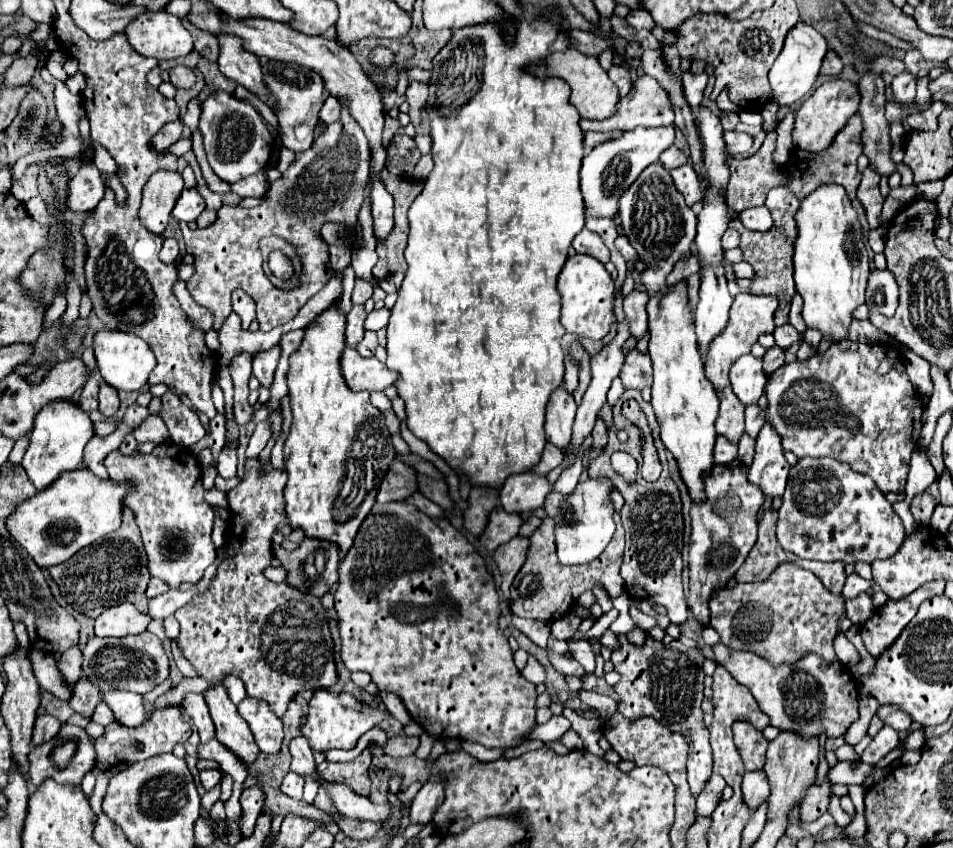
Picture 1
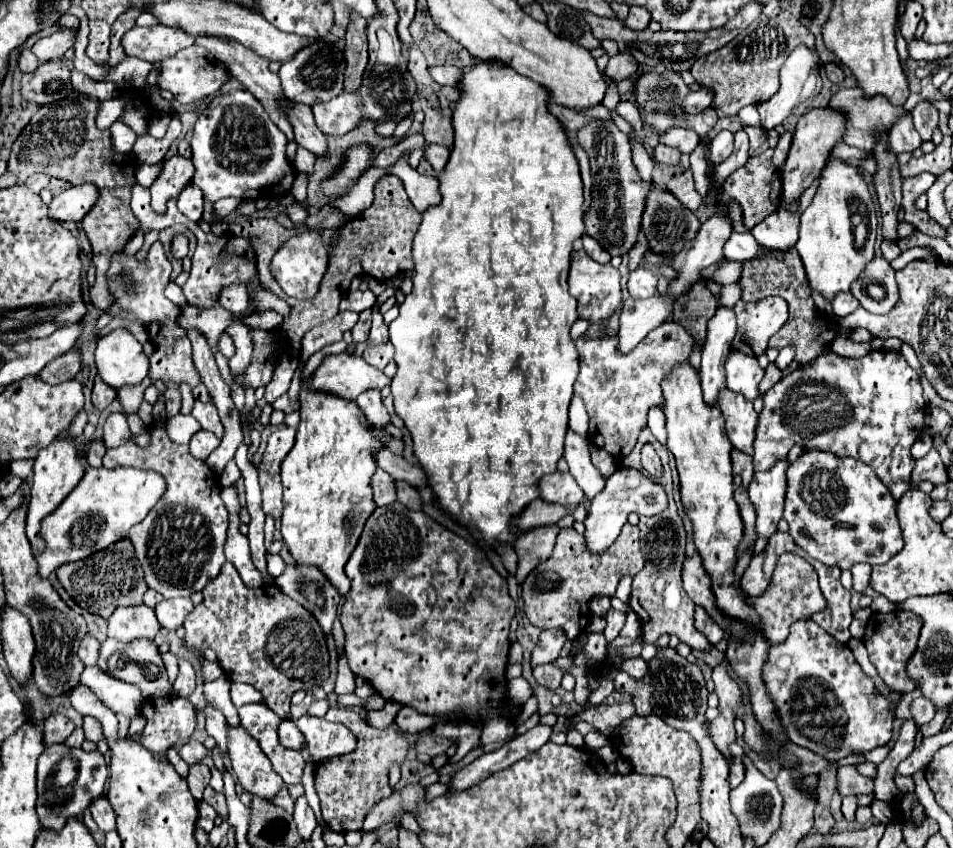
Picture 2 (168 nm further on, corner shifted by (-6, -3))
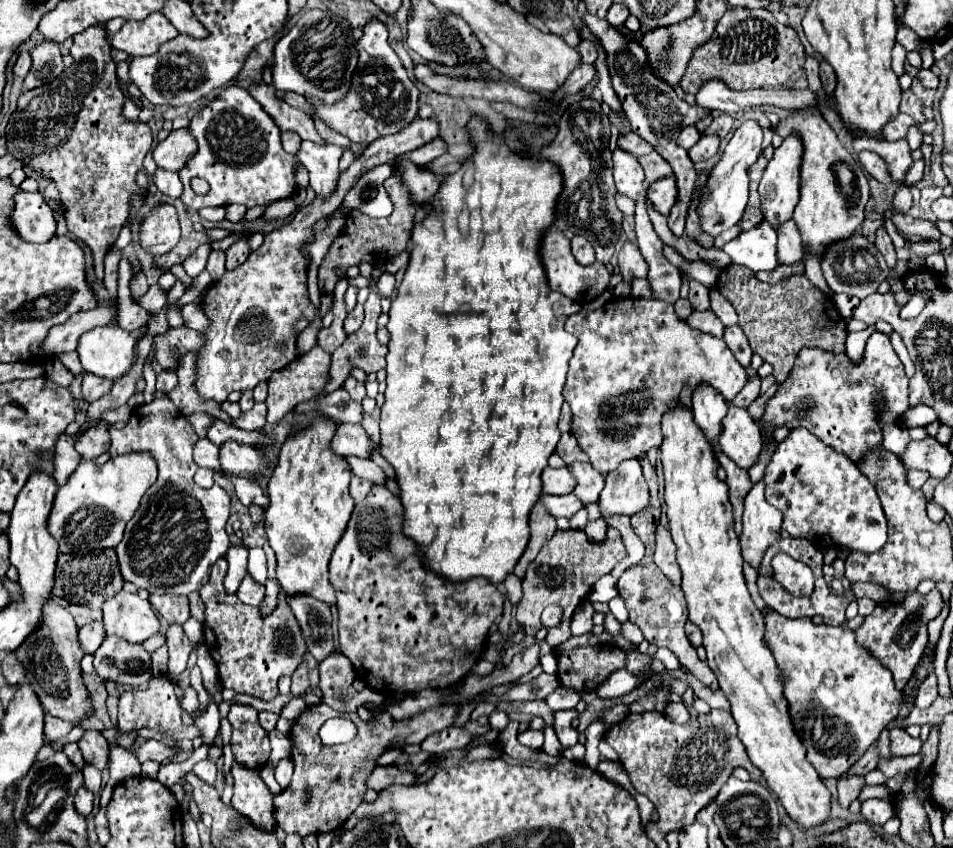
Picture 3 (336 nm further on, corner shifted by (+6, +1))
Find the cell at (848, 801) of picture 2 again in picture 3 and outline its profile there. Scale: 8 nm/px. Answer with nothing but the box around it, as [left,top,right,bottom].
[837,775,865,807]

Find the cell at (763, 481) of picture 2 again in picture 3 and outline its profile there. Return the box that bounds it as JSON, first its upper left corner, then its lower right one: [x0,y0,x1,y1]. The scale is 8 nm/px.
[741,483,781,569]

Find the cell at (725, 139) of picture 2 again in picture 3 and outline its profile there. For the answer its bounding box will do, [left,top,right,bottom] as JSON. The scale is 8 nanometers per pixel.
[687,135,719,163]

